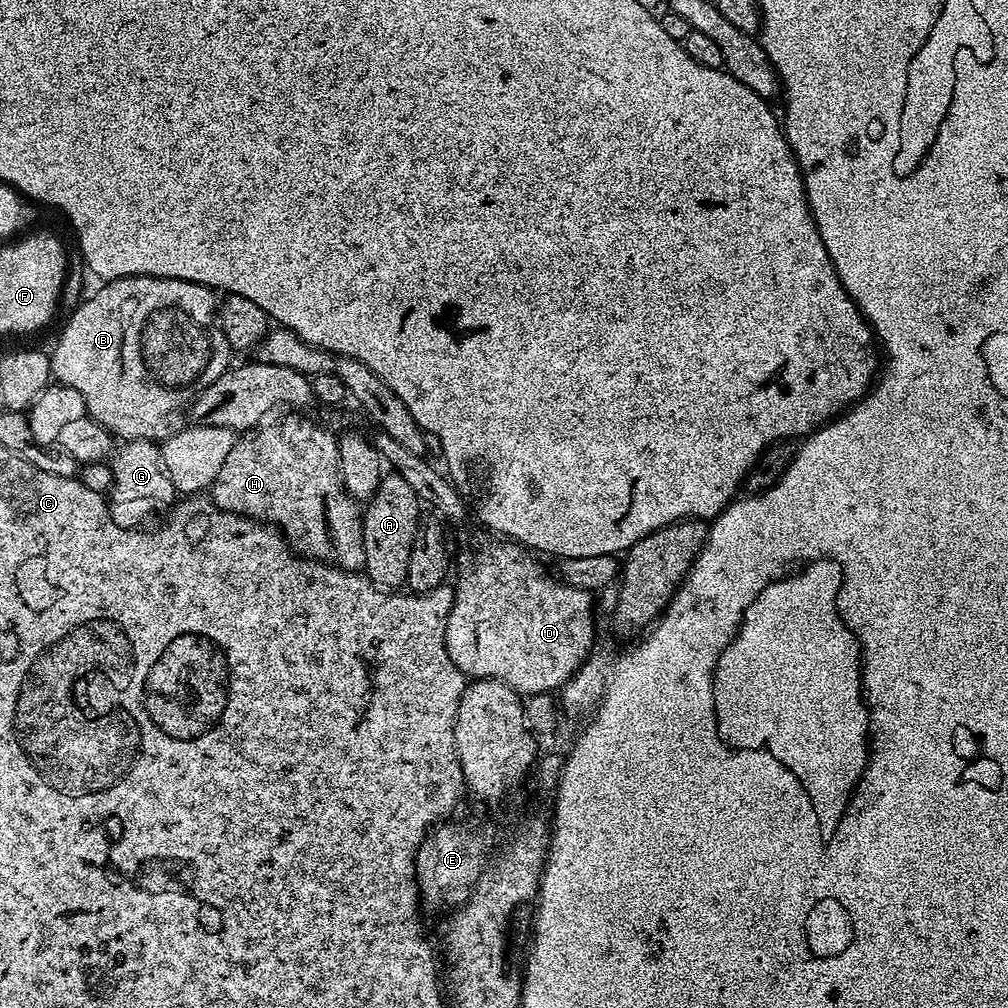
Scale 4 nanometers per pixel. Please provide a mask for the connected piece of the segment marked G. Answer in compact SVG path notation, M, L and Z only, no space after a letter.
M130 440L121 443L111 457L112 491L107 493L112 521L123 528L139 529L159 512L167 513L177 503L178 493L166 470L163 447L154 440Z

